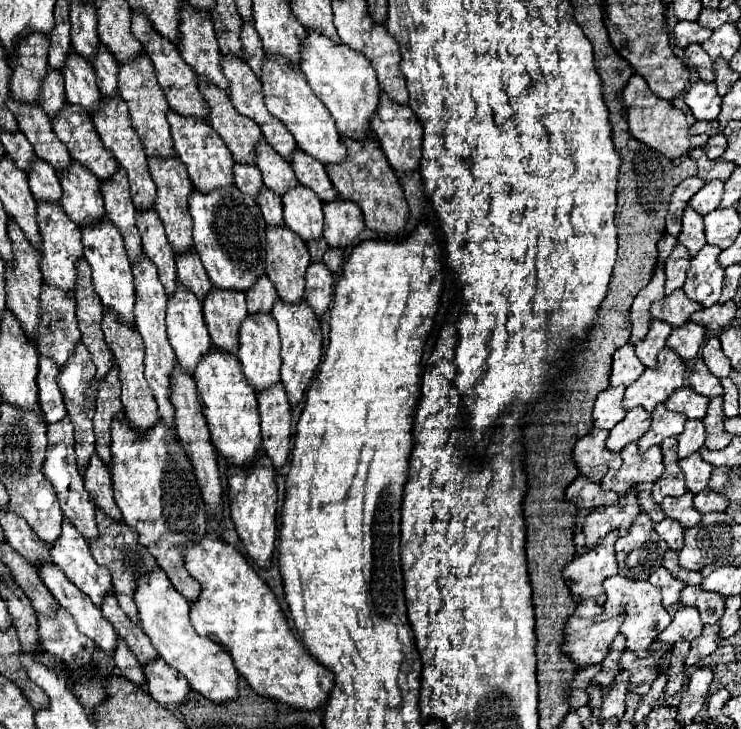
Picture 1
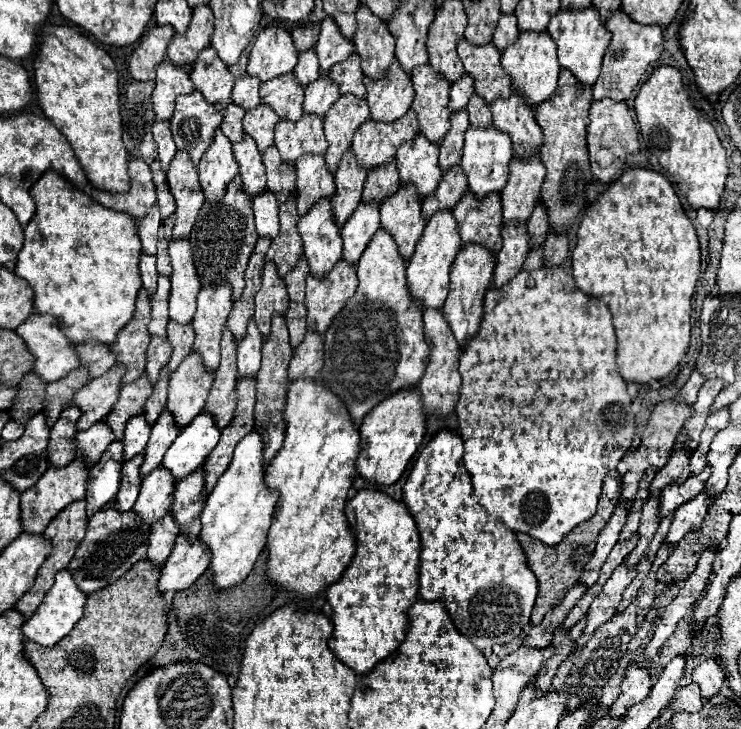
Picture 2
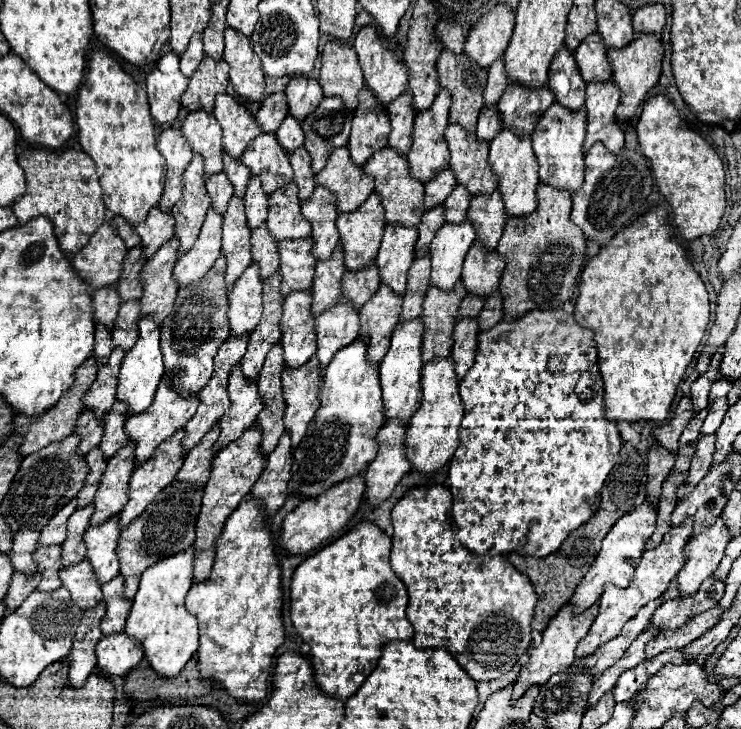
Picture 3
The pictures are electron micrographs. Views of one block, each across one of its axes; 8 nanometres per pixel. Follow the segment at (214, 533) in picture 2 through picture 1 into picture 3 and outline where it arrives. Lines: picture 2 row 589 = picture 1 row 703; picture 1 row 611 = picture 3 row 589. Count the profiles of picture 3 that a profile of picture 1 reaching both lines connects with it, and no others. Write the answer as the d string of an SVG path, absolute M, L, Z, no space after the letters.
M188 548L144 570L126 618L124 634L144 646L144 658L160 676L176 676L198 652L198 622L184 608L186 594L192 586L192 558L194 550Z

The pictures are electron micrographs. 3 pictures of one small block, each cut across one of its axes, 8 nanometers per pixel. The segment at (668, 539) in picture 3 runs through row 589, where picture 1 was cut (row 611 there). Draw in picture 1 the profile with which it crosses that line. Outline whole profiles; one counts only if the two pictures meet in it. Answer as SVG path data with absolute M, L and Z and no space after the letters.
M616 574L616 576L606 578L604 592L608 596L608 600L604 604L604 618L612 618L620 612L626 612L626 620L620 628L620 632L626 636L626 648L634 650L640 658L648 656L650 654L650 650L648 650L650 644L672 622L672 616L662 606L660 588L650 584L648 580L630 580L630 578L622 578L620 574Z

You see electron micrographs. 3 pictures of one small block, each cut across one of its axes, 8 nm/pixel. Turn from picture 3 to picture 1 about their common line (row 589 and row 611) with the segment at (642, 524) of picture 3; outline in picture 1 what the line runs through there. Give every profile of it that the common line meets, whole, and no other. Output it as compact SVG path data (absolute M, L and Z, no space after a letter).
M588 598L578 606L576 614L568 618L564 652L570 654L578 666L602 662L626 618L624 614L618 614L616 618L598 622L596 616L602 612L604 606L598 606L594 598Z

